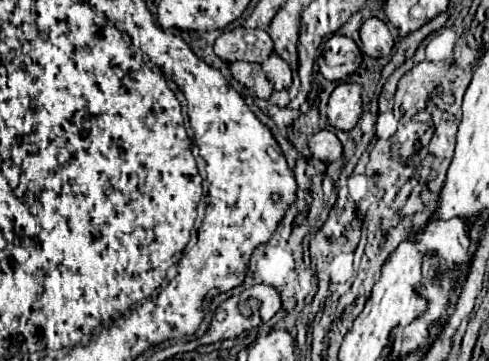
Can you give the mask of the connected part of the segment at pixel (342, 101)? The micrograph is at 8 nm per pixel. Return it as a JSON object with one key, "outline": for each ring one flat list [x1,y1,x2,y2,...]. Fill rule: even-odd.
{"outline":[[340,83,328,101,328,123,334,129,350,131,362,115,362,87,356,83]]}

